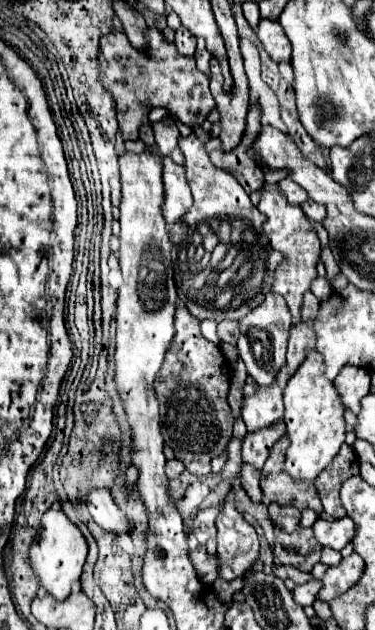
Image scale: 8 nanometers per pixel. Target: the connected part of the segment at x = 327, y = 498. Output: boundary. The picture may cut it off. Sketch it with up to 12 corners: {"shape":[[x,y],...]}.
{"shape":[[349,445],[315,479],[327,515],[347,515],[339,487],[359,475],[359,459]]}

